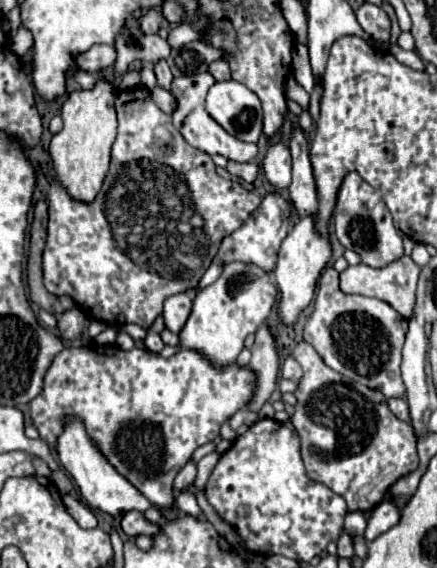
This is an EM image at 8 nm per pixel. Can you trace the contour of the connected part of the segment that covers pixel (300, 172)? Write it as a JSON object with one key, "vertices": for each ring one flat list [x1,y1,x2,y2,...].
{"vertices":[[299,124,293,126,289,148,293,156,293,182,289,186,289,198,295,210,299,212,299,216,315,214,319,210,319,194,311,168,309,144]]}

